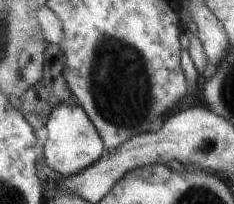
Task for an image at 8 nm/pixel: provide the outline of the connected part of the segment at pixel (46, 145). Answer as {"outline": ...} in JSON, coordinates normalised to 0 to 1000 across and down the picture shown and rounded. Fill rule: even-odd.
{"outline":[[[316,490],[256,505],[209,544],[201,583],[188,588],[179,672],[188,681],[179,760],[192,794],[269,868],[359,843],[453,760],[449,706],[410,613],[397,613],[376,554],[363,554],[363,539]]]}

